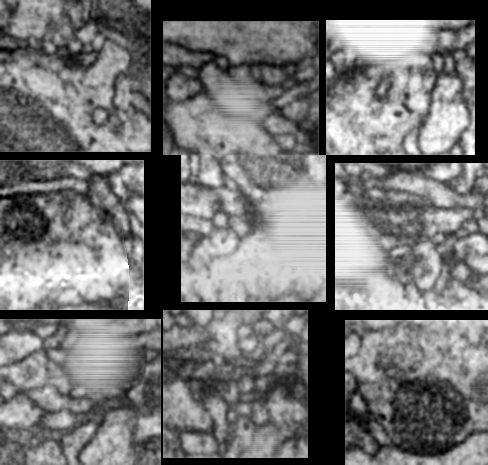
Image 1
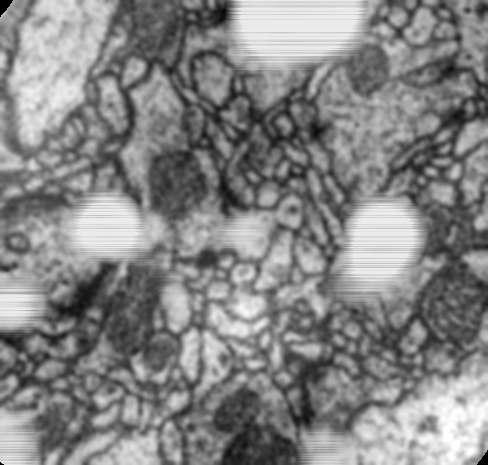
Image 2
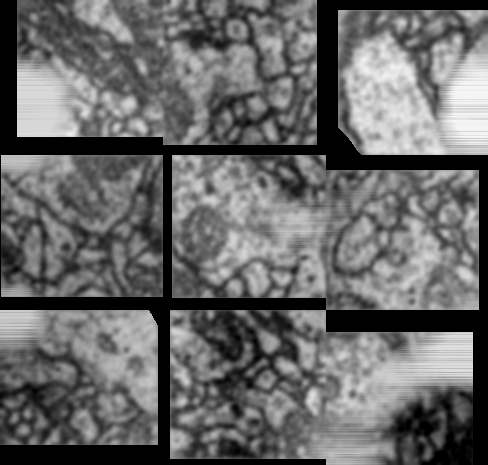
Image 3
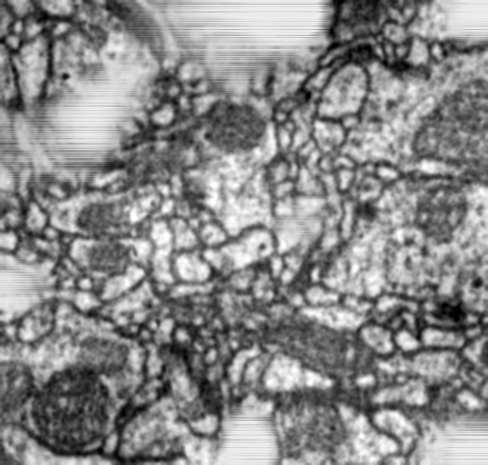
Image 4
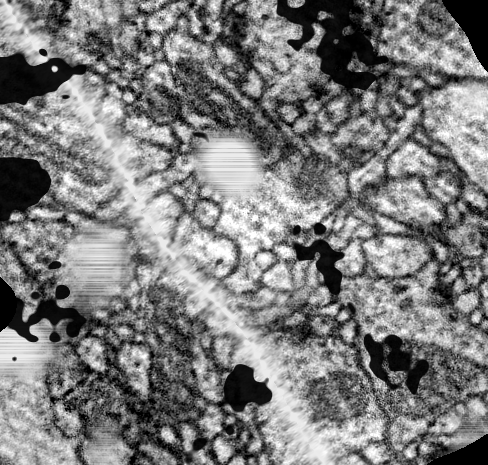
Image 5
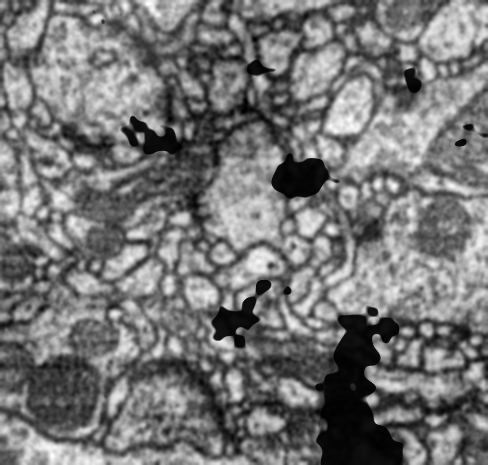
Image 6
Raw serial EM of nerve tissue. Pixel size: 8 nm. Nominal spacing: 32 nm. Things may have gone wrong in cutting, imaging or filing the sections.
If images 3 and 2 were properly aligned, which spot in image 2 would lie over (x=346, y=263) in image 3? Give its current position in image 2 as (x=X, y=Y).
(x=201, y=59)

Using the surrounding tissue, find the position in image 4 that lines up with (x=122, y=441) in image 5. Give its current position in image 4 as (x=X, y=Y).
(x=349, y=422)

